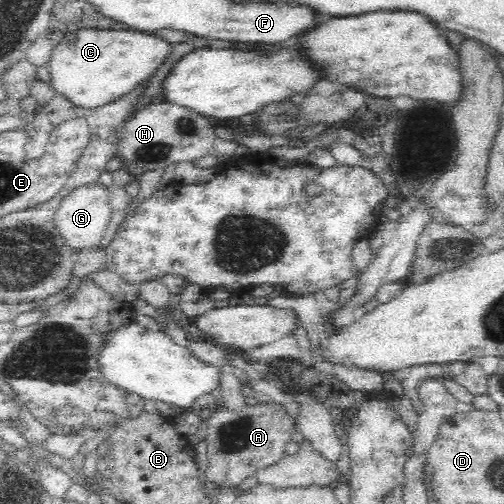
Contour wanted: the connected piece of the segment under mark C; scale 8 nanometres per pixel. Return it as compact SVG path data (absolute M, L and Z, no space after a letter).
M126 28L118 30L104 30L104 29L82 29L74 30L64 34L60 44L53 48L52 53L50 54L50 61L46 64L46 68L50 70L50 88L56 91L56 94L66 97L72 105L83 108L84 110L95 109L109 102L120 98L120 96L131 92L133 89L136 89L136 86L139 86L143 81L148 81L151 77L155 75L157 70L161 65L166 61L167 57L171 54L171 44L168 41L164 41L163 37L157 36L156 34L143 33L138 31L128 31Z

